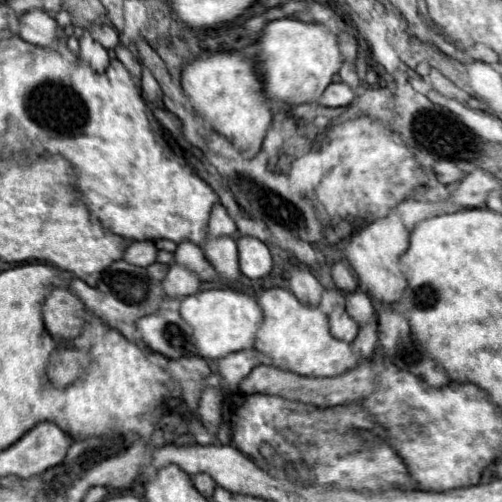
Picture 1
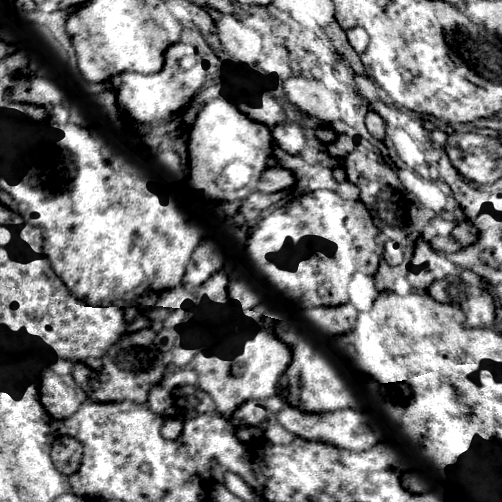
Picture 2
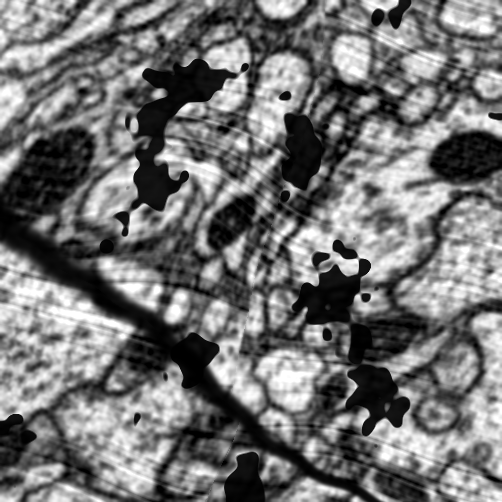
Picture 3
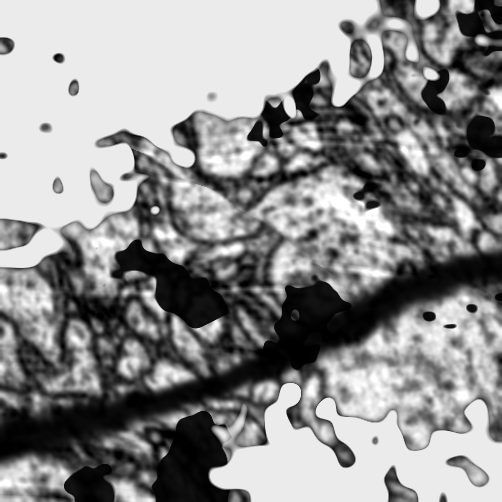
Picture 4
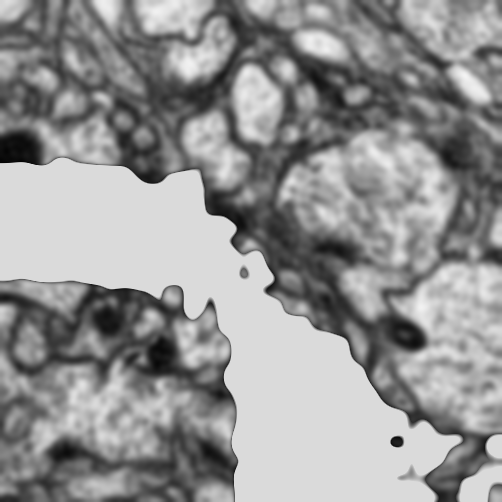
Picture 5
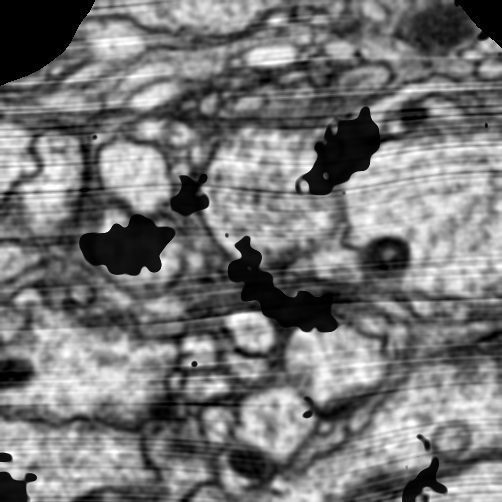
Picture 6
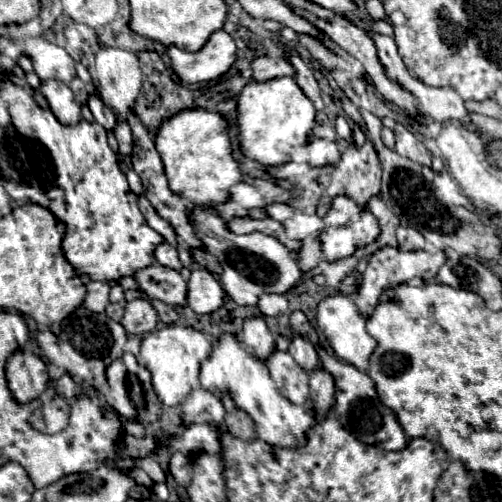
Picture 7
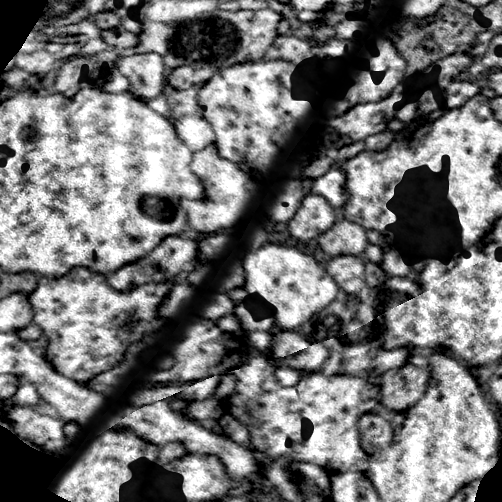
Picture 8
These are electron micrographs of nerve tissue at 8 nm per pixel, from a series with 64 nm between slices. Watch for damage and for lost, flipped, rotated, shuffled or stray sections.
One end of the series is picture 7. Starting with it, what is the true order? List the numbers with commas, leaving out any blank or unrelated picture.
7, 3, 1, 8, 2, 5, 6, 4

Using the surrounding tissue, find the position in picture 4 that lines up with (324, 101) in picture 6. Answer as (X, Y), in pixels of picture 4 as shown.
(425, 235)

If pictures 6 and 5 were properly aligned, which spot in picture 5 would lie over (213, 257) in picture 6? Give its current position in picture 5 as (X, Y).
(260, 212)

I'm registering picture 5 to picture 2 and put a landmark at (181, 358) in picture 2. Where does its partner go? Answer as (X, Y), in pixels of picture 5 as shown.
(142, 330)

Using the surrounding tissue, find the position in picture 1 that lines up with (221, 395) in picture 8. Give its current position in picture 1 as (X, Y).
(193, 410)

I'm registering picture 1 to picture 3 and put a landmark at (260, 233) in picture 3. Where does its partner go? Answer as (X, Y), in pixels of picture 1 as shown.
(251, 221)

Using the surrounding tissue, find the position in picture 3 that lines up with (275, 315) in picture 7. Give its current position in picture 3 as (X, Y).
(201, 293)

